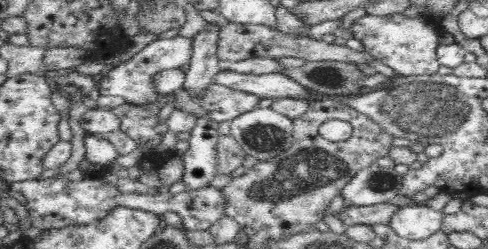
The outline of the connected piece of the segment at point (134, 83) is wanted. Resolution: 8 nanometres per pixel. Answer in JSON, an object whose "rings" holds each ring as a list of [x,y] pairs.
{"rings":[[[175,36],[170,39],[158,39],[147,44],[140,52],[120,64],[108,67],[99,81],[99,92],[103,96],[121,97],[130,105],[146,109],[161,109],[164,97],[155,86],[155,77],[165,69],[180,69],[190,63],[192,56],[192,38]]]}

